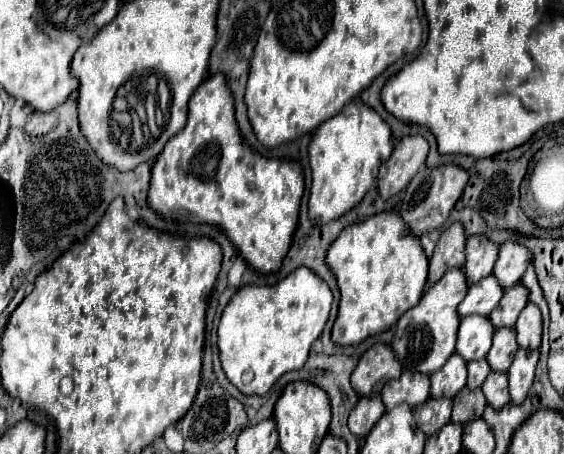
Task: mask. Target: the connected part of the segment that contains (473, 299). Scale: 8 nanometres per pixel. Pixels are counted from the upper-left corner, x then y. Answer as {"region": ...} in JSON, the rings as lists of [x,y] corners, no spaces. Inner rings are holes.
{"region":[[[486,276],[468,288],[466,298],[458,304],[458,316],[488,316],[498,306],[502,294],[504,290],[500,288],[498,280],[494,276]]]}

